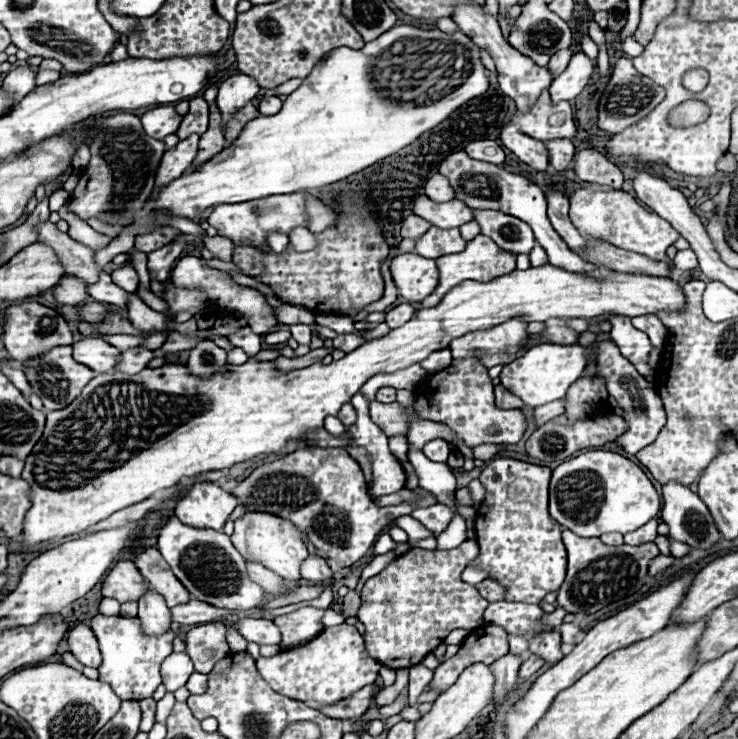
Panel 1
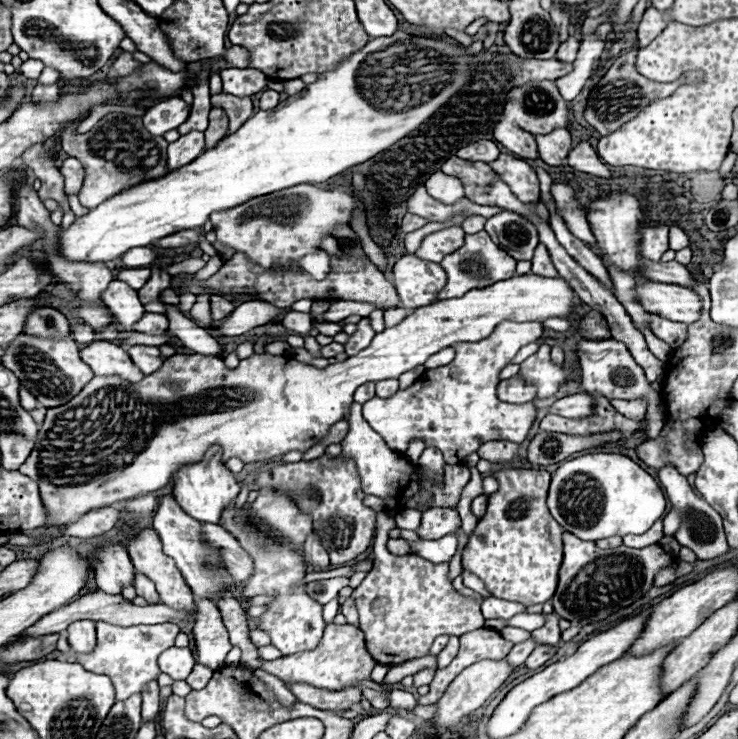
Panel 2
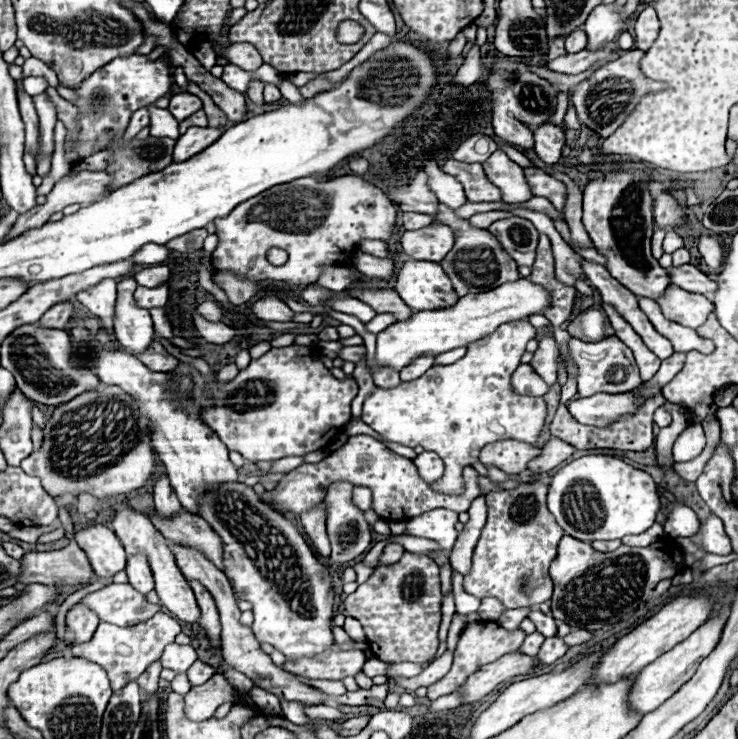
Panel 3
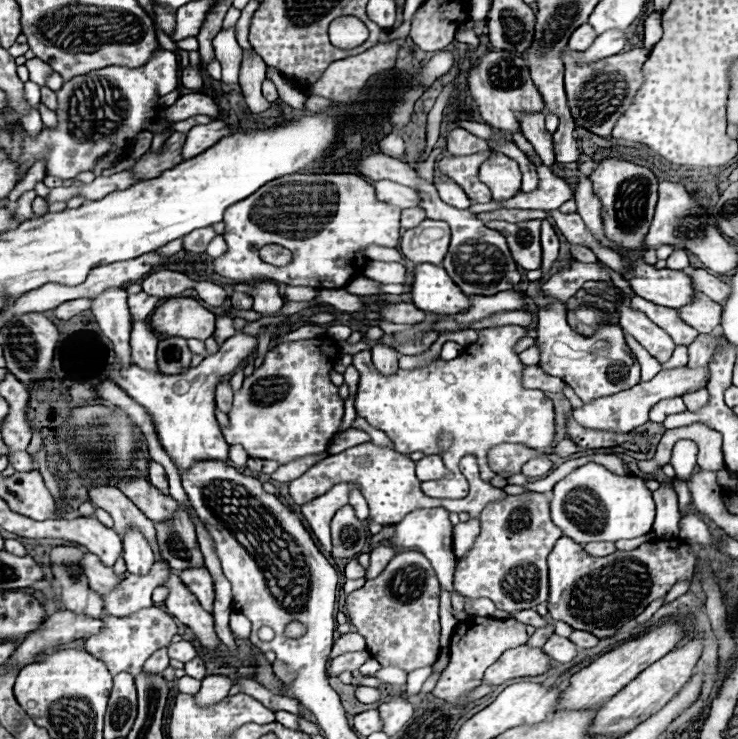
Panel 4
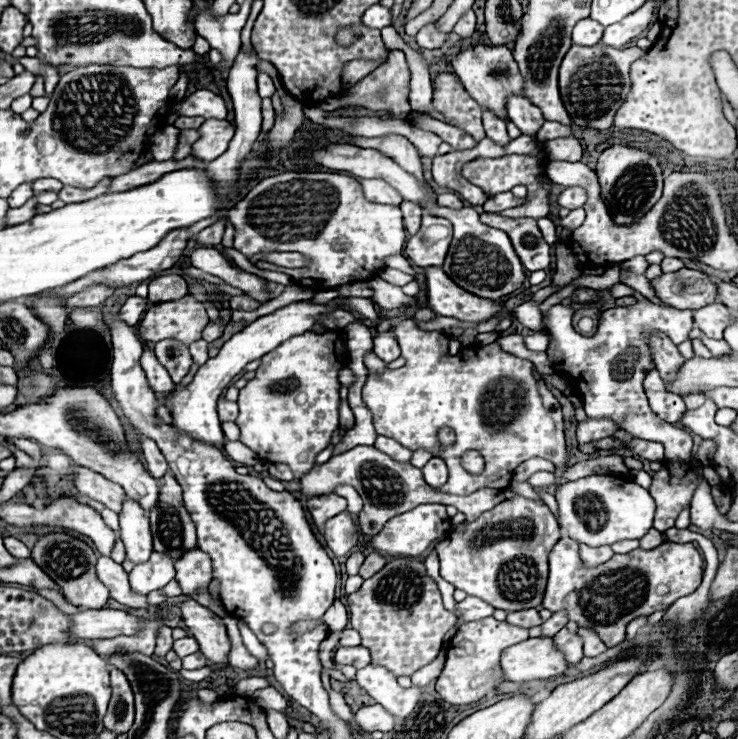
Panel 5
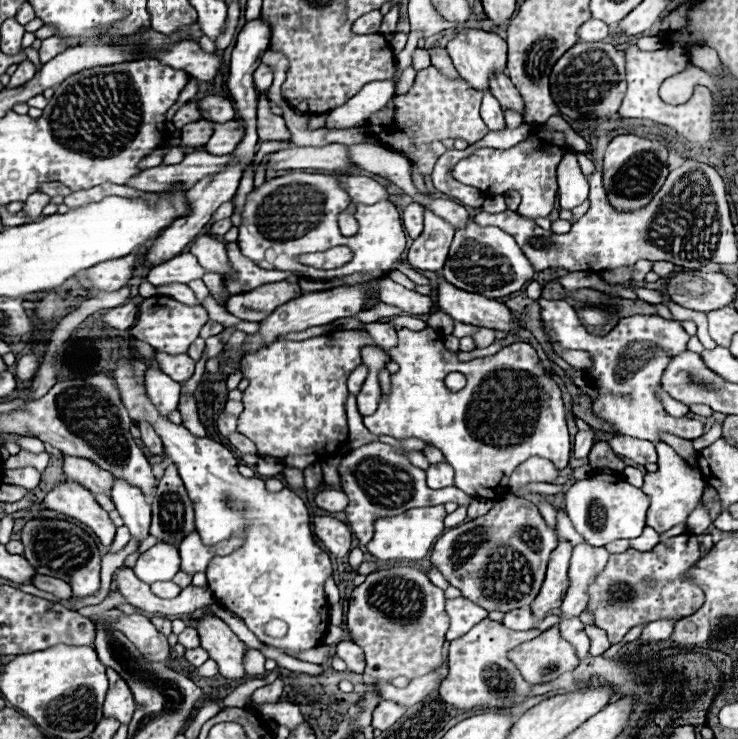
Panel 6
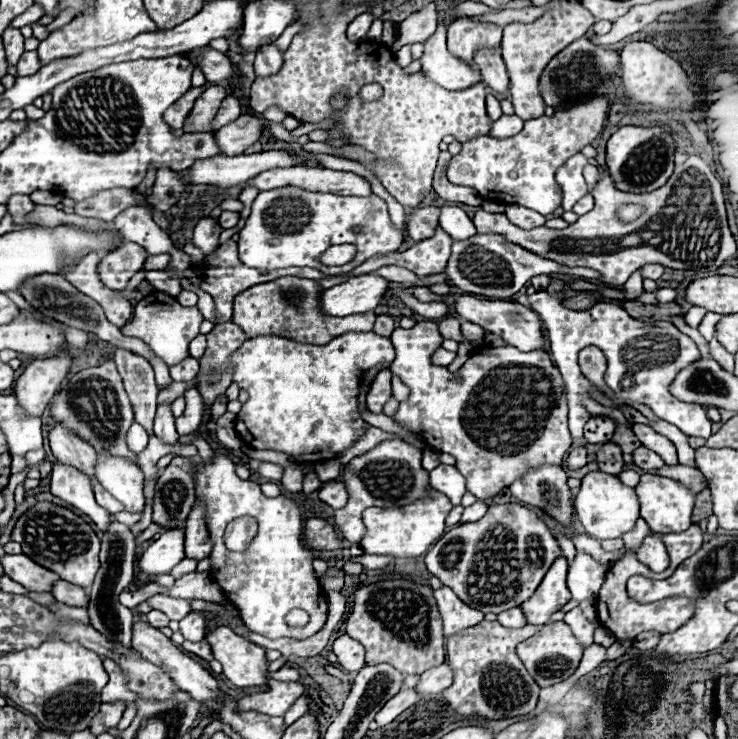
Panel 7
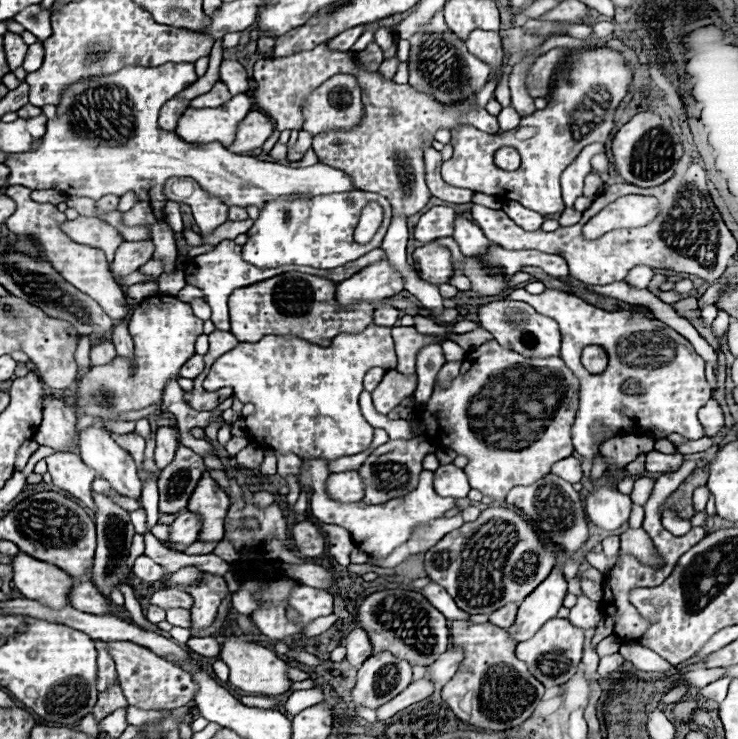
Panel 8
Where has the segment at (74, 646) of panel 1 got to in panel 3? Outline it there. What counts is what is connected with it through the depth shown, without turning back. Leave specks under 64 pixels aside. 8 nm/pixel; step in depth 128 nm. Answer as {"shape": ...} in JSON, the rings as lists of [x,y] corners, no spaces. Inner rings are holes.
{"shape":[[[74,604],[66,614],[66,624],[74,632],[74,638],[78,644],[92,638],[98,622],[100,622],[98,614],[84,604]]]}

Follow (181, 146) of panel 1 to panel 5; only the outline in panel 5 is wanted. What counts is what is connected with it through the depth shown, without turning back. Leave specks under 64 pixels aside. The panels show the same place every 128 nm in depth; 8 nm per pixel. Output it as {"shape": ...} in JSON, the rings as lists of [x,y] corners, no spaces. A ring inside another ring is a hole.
{"shape":[[[204,122],[200,128],[202,138],[192,146],[192,154],[210,162],[226,152],[236,128],[230,122]]]}

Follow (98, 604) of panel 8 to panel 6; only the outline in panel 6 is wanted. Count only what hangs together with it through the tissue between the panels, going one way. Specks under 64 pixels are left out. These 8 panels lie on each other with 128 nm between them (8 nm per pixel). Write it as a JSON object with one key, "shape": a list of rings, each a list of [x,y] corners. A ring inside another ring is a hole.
{"shape":[[[38,574],[32,584],[34,584],[36,588],[44,590],[44,592],[50,592],[50,594],[58,596],[58,598],[72,598],[72,596],[74,596],[70,584],[64,582],[64,580],[60,580],[60,578],[50,578],[50,576],[40,576],[40,574]]]}

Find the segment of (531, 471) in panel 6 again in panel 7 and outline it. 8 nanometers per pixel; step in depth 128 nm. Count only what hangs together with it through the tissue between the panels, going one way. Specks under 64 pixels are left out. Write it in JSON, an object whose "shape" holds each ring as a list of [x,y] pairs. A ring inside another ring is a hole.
{"shape":[[[542,466],[514,482],[510,492],[516,502],[536,506],[562,526],[570,528],[574,518],[574,502],[566,480],[568,476],[560,466]]]}

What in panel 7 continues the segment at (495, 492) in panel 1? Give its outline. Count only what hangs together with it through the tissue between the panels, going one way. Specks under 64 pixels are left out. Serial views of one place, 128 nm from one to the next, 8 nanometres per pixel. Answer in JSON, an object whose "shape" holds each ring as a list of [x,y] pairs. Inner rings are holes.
{"shape":[[[508,502],[490,506],[478,522],[448,530],[426,554],[426,566],[470,608],[500,614],[526,602],[558,556],[560,546],[538,514]]]}

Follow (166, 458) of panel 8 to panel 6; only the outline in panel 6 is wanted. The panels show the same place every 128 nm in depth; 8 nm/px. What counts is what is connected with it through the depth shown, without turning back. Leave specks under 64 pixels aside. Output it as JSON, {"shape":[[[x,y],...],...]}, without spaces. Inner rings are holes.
{"shape":[[[148,368],[146,372],[146,390],[160,412],[162,418],[170,418],[170,412],[178,408],[178,398],[180,398],[180,384],[174,382],[172,378],[166,378],[166,374]]]}

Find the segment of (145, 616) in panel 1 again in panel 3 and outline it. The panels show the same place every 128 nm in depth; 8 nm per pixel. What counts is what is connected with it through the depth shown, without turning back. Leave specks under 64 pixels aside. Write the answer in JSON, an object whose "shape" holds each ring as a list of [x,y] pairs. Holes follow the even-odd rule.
{"shape":[[[136,552],[136,554],[128,556],[126,572],[128,572],[130,584],[132,584],[136,590],[140,590],[142,594],[148,594],[150,590],[154,590],[152,570],[150,570],[150,564],[148,564],[148,558],[146,558],[144,552]]]}

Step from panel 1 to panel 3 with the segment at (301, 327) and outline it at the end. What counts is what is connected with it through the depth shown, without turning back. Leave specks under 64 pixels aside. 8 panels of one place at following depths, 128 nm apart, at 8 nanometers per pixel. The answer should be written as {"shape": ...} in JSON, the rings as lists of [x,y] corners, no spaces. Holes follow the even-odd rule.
{"shape":[[[264,296],[250,306],[250,312],[260,320],[274,320],[274,322],[290,322],[294,312],[278,298],[278,296]]]}

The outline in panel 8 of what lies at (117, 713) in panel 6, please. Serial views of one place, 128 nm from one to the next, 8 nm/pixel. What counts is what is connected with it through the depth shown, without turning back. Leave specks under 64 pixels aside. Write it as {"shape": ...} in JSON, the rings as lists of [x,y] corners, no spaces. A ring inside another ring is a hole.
{"shape":[[[96,642],[96,648],[98,648],[98,682],[96,682],[96,688],[102,692],[110,684],[114,684],[116,666],[114,666],[114,658],[108,652],[106,642]]]}

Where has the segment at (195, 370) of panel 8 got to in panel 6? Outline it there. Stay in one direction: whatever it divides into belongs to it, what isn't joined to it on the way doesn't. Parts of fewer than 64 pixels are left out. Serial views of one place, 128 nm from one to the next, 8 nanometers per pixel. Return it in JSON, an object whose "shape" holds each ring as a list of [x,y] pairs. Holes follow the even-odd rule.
{"shape":[[[164,352],[156,354],[160,370],[164,374],[168,374],[170,378],[174,378],[176,382],[186,382],[190,380],[190,376],[194,374],[194,360],[188,354],[178,354],[178,356],[170,356]]]}

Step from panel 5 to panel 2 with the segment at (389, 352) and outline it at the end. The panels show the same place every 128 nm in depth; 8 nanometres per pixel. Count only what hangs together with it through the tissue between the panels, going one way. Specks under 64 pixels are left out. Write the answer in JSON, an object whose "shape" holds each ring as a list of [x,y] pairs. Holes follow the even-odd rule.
{"shape":[[[394,378],[376,382],[376,396],[380,396],[380,398],[388,398],[388,396],[394,394],[396,390],[398,390],[398,380],[394,380]]]}

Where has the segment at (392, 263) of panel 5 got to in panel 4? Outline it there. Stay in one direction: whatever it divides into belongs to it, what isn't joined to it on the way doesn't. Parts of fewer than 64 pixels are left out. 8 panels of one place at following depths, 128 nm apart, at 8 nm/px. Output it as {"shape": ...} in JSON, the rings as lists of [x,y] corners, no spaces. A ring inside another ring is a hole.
{"shape":[[[370,246],[366,250],[366,256],[370,260],[380,260],[380,262],[400,262],[404,264],[402,254],[396,248],[382,248],[382,246]]]}

